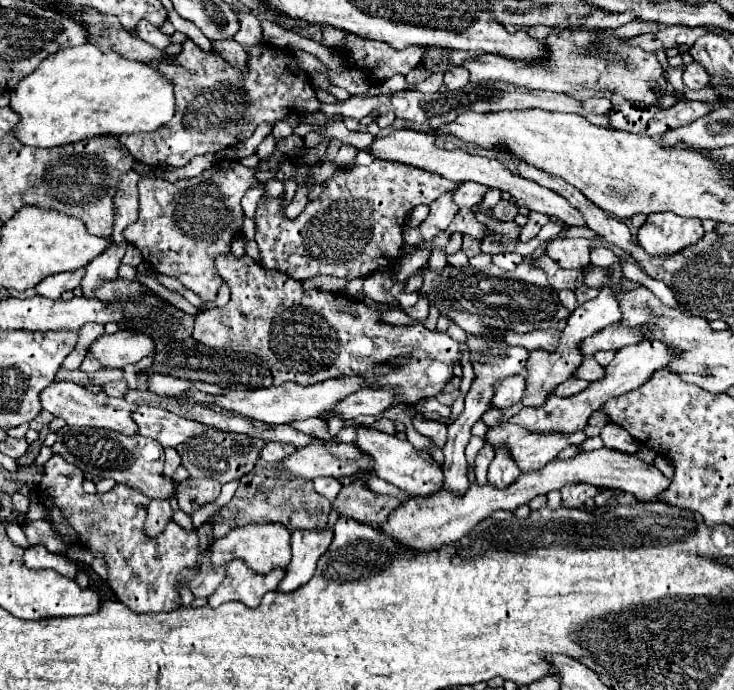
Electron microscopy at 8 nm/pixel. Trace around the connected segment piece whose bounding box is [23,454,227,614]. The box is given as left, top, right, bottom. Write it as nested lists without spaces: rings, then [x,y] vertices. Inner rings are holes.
[[[53,454],[43,466],[37,494],[45,504],[47,516],[43,520],[23,522],[29,544],[43,544],[57,554],[65,554],[73,544],[83,544],[91,554],[105,552],[109,584],[117,598],[135,612],[159,614],[179,608],[181,584],[187,584],[197,598],[209,598],[211,592],[215,592],[215,586],[223,582],[227,564],[209,564],[211,546],[201,550],[197,530],[185,530],[175,520],[169,520],[157,538],[149,538],[143,532],[143,524],[147,520],[151,498],[125,484],[119,484],[119,490],[113,488],[105,494],[87,494],[83,492],[83,472],[69,464],[61,454]],[[199,558],[201,564],[197,566]]]

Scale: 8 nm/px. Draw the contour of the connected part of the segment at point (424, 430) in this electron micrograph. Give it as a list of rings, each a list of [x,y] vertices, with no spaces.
[[[415,414],[415,418],[411,420],[415,430],[423,436],[429,436],[433,442],[437,442],[437,446],[443,446],[447,440],[447,426],[439,420],[427,420],[423,414]]]

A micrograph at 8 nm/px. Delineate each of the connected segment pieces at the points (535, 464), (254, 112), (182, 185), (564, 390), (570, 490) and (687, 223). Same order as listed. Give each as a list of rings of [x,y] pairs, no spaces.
[[[499,424],[495,428],[489,428],[485,440],[493,442],[495,448],[499,444],[507,444],[511,448],[511,454],[515,456],[515,462],[519,464],[521,472],[543,468],[547,462],[551,462],[565,446],[569,444],[581,444],[587,440],[585,432],[579,430],[575,434],[563,434],[563,432],[529,432],[527,428],[521,428],[517,424]]]
[[[185,40],[181,44],[179,54],[167,56],[167,58],[163,56],[155,64],[159,68],[159,72],[163,72],[163,76],[167,76],[167,80],[171,80],[175,84],[175,96],[177,96],[175,116],[171,118],[171,122],[163,124],[163,128],[157,128],[155,132],[139,132],[139,134],[129,134],[129,136],[119,136],[119,140],[125,142],[127,150],[139,162],[151,164],[151,166],[179,168],[179,166],[185,166],[197,154],[207,154],[207,152],[215,154],[229,146],[245,142],[247,138],[251,138],[255,128],[263,122],[275,124],[277,120],[293,116],[293,114],[303,116],[303,114],[311,114],[311,112],[319,110],[321,102],[315,96],[315,88],[311,86],[309,74],[299,68],[299,60],[293,54],[289,54],[281,48],[275,48],[267,42],[249,46],[245,50],[249,54],[249,70],[247,72],[235,68],[233,64],[223,60],[217,52],[205,52],[193,40]]]
[[[275,148],[271,158],[261,160],[259,166],[247,168],[237,160],[217,160],[211,168],[189,180],[169,182],[165,178],[139,180],[139,218],[127,226],[123,236],[129,244],[137,246],[145,262],[155,266],[159,274],[179,280],[185,288],[193,290],[203,302],[215,302],[223,278],[217,274],[215,258],[229,254],[231,242],[243,232],[245,212],[241,198],[249,188],[261,184],[257,172],[273,172],[275,180],[295,178],[297,186],[309,186],[309,164],[295,164],[291,156]]]
[[[569,378],[563,384],[559,384],[559,388],[555,388],[557,396],[575,396],[579,392],[583,392],[589,386],[589,382],[579,380],[579,378]]]
[[[569,484],[561,490],[563,506],[567,508],[581,508],[589,498],[597,494],[599,494],[599,488],[593,484]]]
[[[673,212],[649,214],[637,230],[637,244],[651,256],[673,256],[705,234],[699,218],[681,218]]]

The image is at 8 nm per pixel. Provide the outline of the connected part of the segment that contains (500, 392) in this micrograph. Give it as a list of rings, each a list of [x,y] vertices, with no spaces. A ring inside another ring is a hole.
[[[513,376],[501,382],[501,386],[495,390],[493,396],[493,408],[509,408],[517,402],[521,402],[523,394],[525,394],[525,378],[523,376]]]

